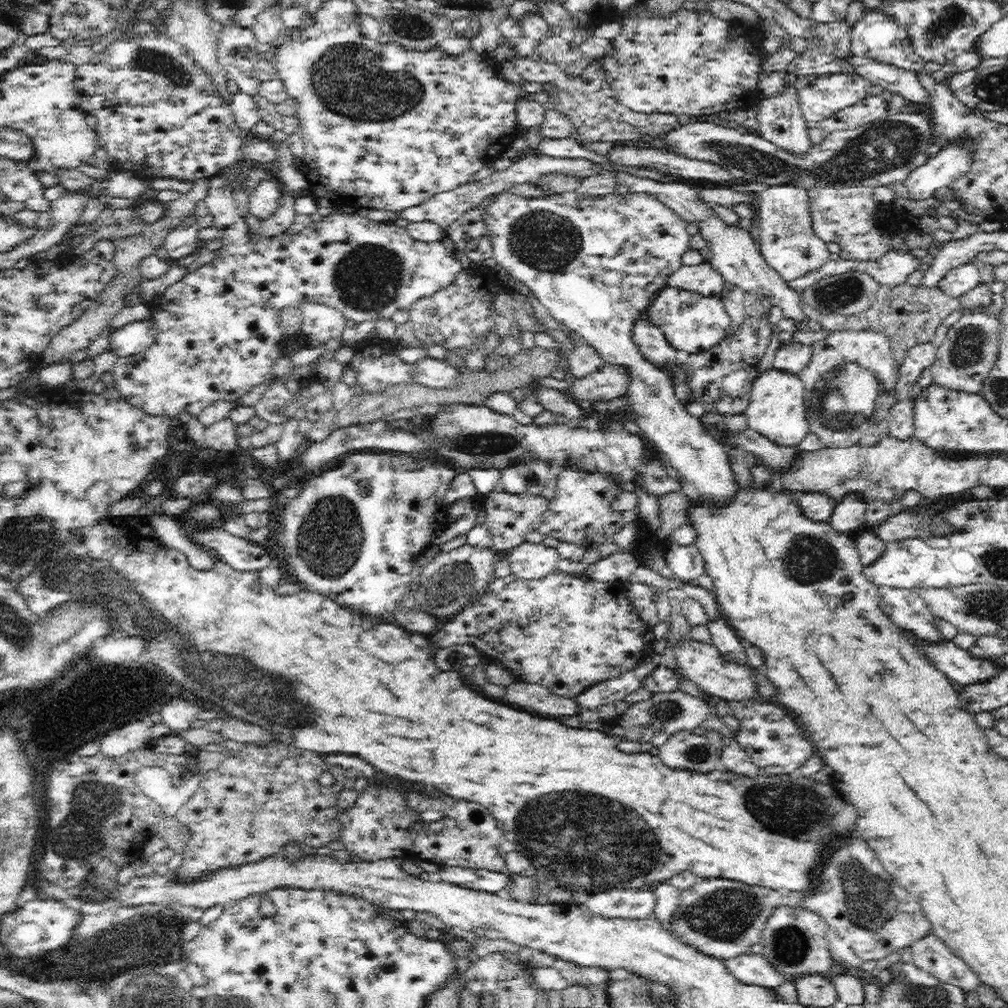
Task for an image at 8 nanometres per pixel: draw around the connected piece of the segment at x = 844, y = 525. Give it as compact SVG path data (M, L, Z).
M854 497L846 498L833 508L826 524L836 534L854 534L856 530L861 530L868 520L868 506Z

